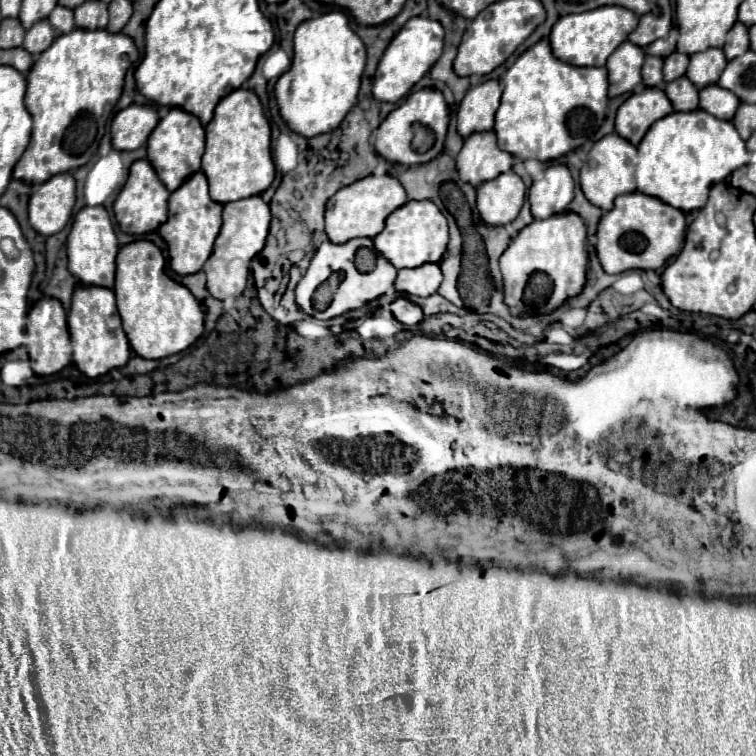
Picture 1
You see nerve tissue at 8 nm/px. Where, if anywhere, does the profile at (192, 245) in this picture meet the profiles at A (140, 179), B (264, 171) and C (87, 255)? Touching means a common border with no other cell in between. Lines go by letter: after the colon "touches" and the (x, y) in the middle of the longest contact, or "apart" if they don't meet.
A: touches (167, 212)
B: touches (208, 189)
C: apart

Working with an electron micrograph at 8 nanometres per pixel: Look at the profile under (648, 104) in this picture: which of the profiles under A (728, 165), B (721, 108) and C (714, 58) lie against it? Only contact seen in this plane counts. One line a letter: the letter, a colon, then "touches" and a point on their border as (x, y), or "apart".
A: touches (652, 124)
B: apart
C: apart

